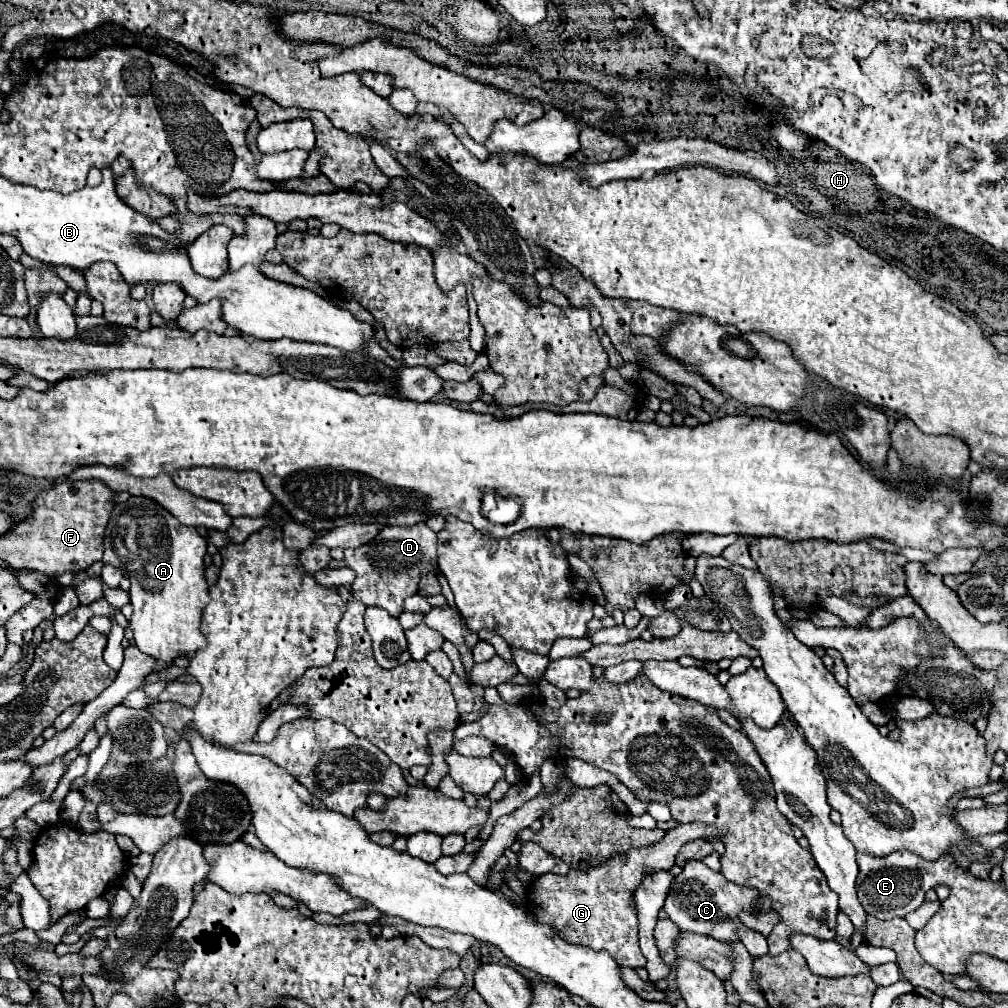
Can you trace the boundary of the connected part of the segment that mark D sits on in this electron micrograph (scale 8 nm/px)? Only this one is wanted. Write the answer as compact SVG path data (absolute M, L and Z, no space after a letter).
M427 524L413 526L387 526L379 532L375 542L357 550L345 550L345 564L357 572L353 582L353 596L365 606L385 608L391 616L403 612L403 600L417 594L423 574L433 572L437 564L437 534Z

